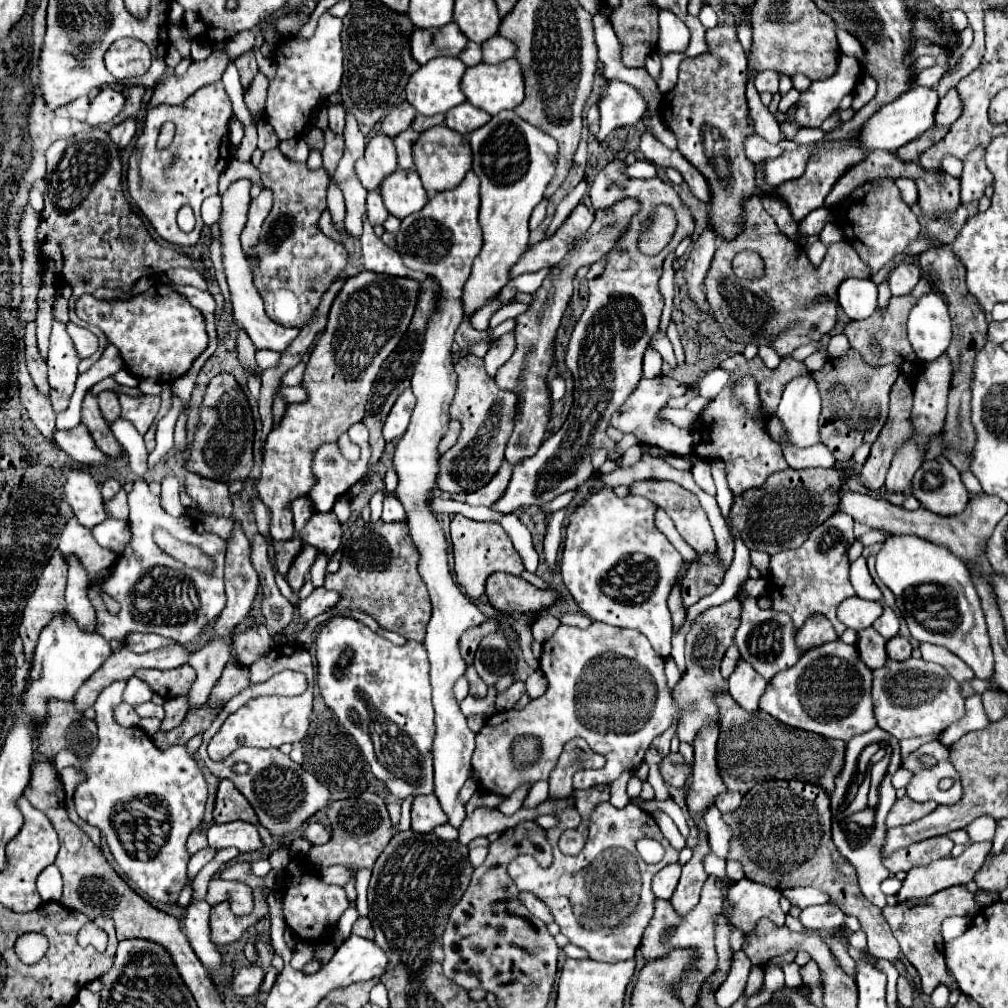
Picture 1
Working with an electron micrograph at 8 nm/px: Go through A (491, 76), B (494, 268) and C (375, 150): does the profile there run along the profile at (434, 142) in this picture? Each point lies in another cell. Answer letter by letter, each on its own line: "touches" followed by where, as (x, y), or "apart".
A: apart
B: touches (471, 152)
C: apart

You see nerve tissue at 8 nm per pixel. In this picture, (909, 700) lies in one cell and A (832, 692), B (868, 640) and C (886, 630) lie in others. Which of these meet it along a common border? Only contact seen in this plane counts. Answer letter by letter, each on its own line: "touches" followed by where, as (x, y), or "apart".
A: touches (872, 700)
B: touches (882, 665)
C: apart

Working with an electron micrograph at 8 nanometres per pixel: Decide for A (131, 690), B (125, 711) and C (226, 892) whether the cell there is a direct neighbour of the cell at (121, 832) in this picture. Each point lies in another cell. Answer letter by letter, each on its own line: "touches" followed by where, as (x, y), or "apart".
A: touches (123, 690)
B: touches (118, 723)
C: apart

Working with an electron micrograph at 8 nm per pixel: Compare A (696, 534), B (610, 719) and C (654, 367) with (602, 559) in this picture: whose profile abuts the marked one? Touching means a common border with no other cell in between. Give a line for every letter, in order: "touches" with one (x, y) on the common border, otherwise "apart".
A: touches (646, 498)
B: touches (635, 630)
C: apart

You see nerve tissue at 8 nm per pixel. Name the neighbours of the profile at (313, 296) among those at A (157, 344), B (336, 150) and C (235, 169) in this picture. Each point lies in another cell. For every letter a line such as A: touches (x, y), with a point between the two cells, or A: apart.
A: apart
B: touches (326, 170)
C: touches (260, 178)

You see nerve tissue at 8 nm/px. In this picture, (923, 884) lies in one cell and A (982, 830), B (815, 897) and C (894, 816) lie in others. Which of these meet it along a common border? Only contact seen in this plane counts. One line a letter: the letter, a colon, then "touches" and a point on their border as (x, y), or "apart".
A: touches (983, 841)
B: apart
C: apart

